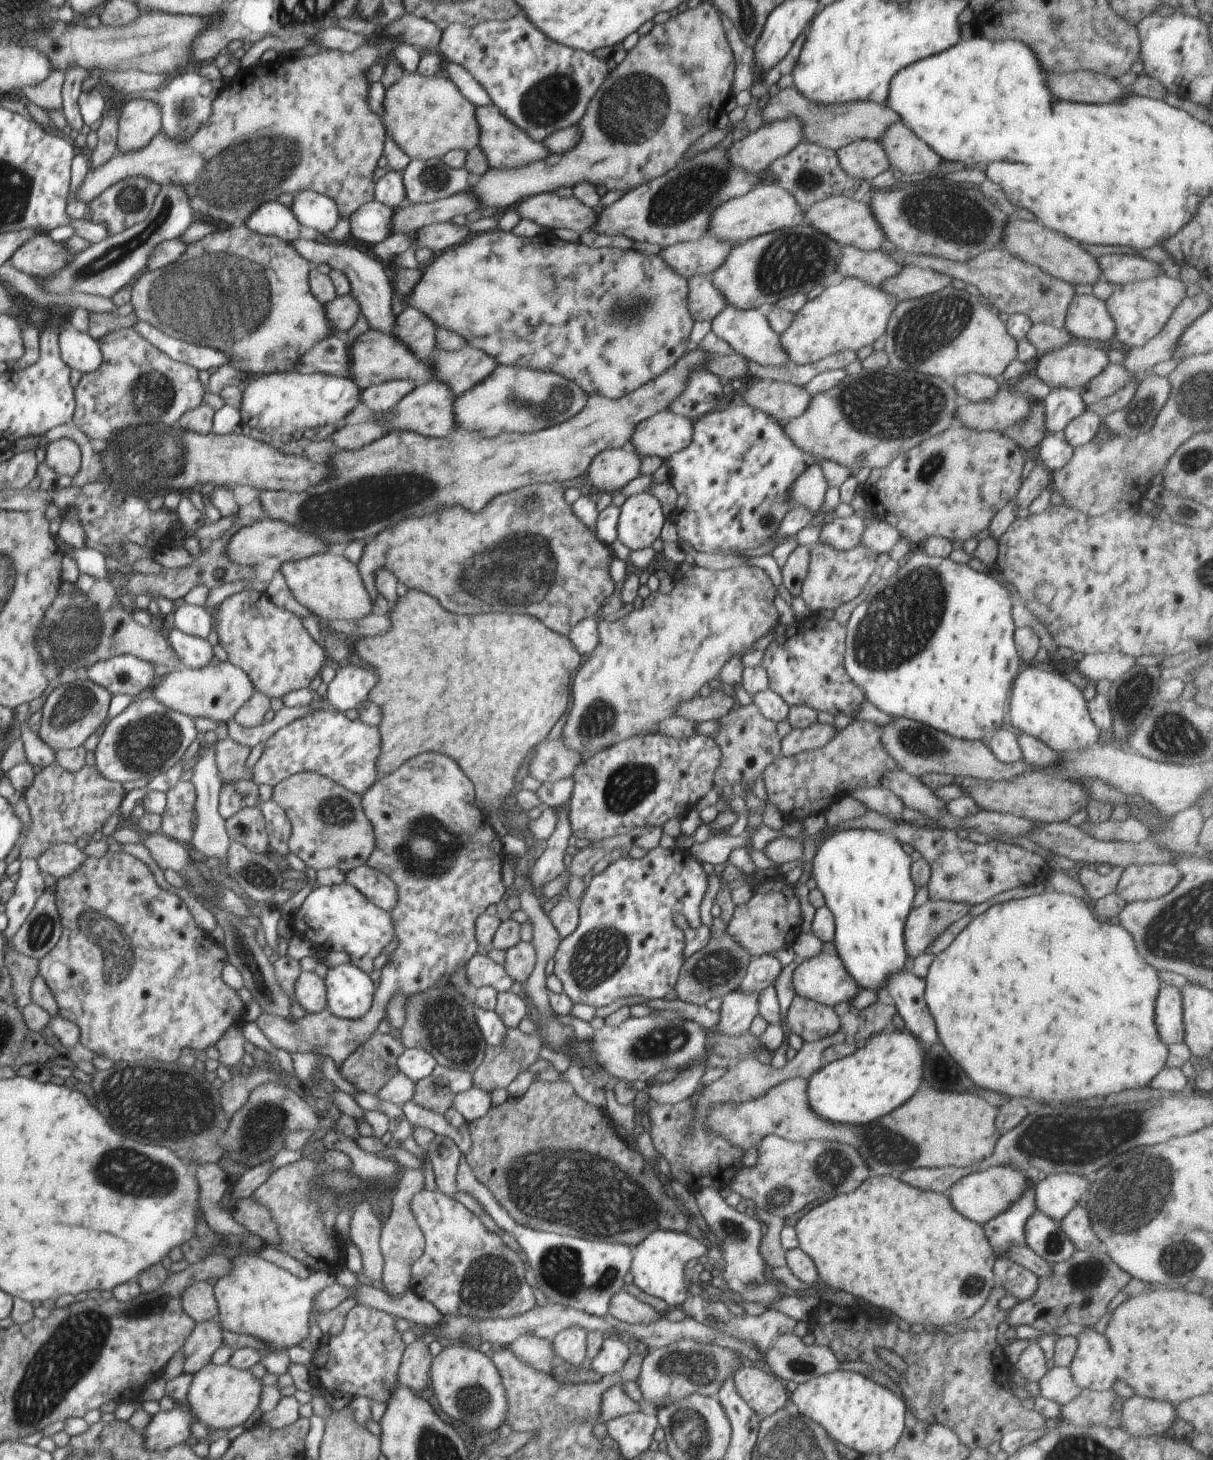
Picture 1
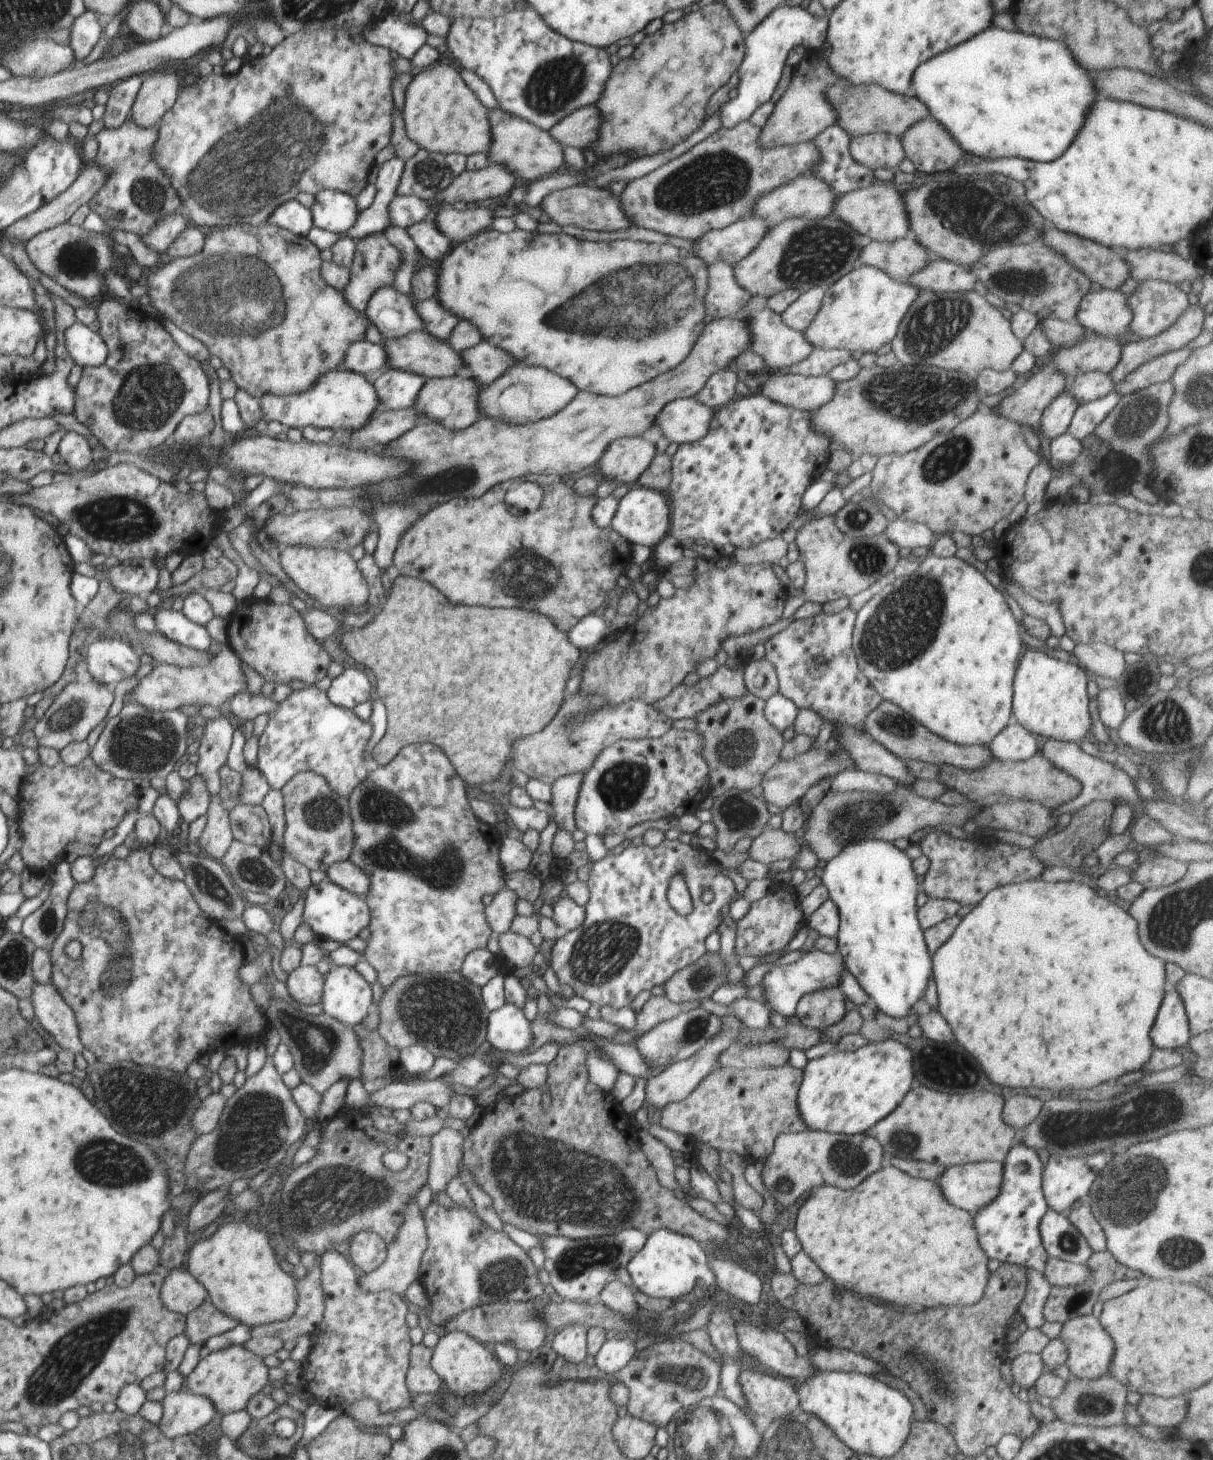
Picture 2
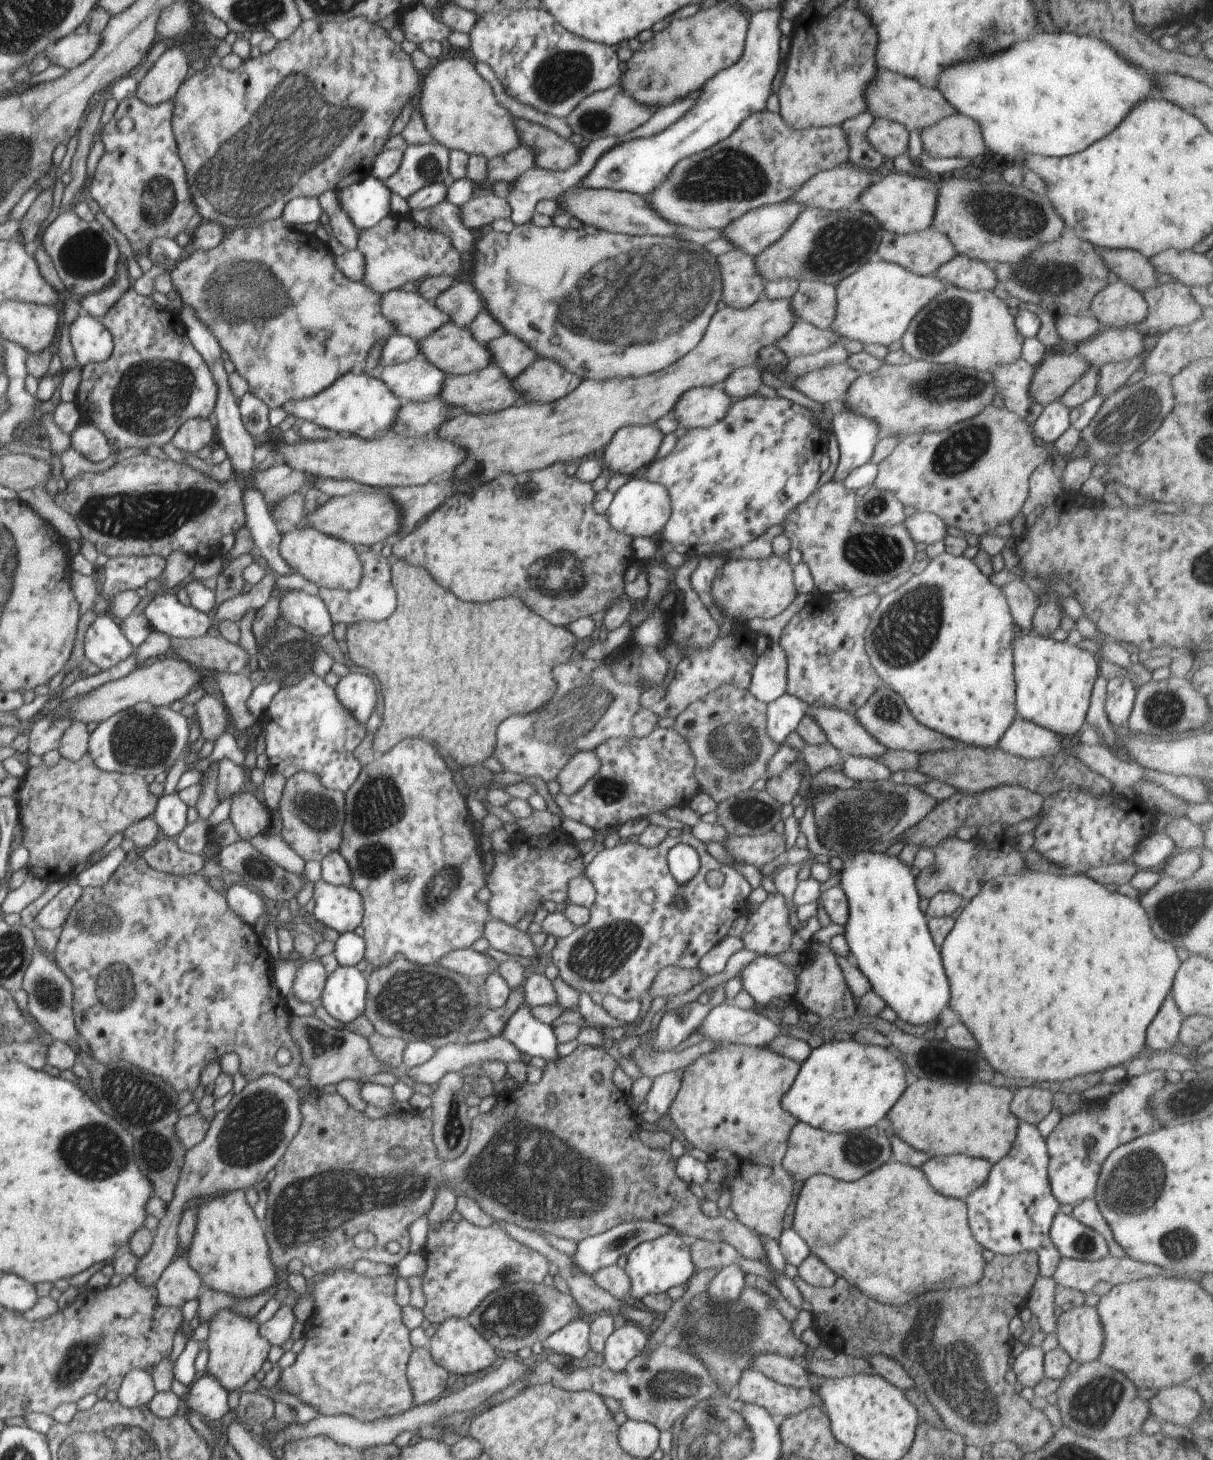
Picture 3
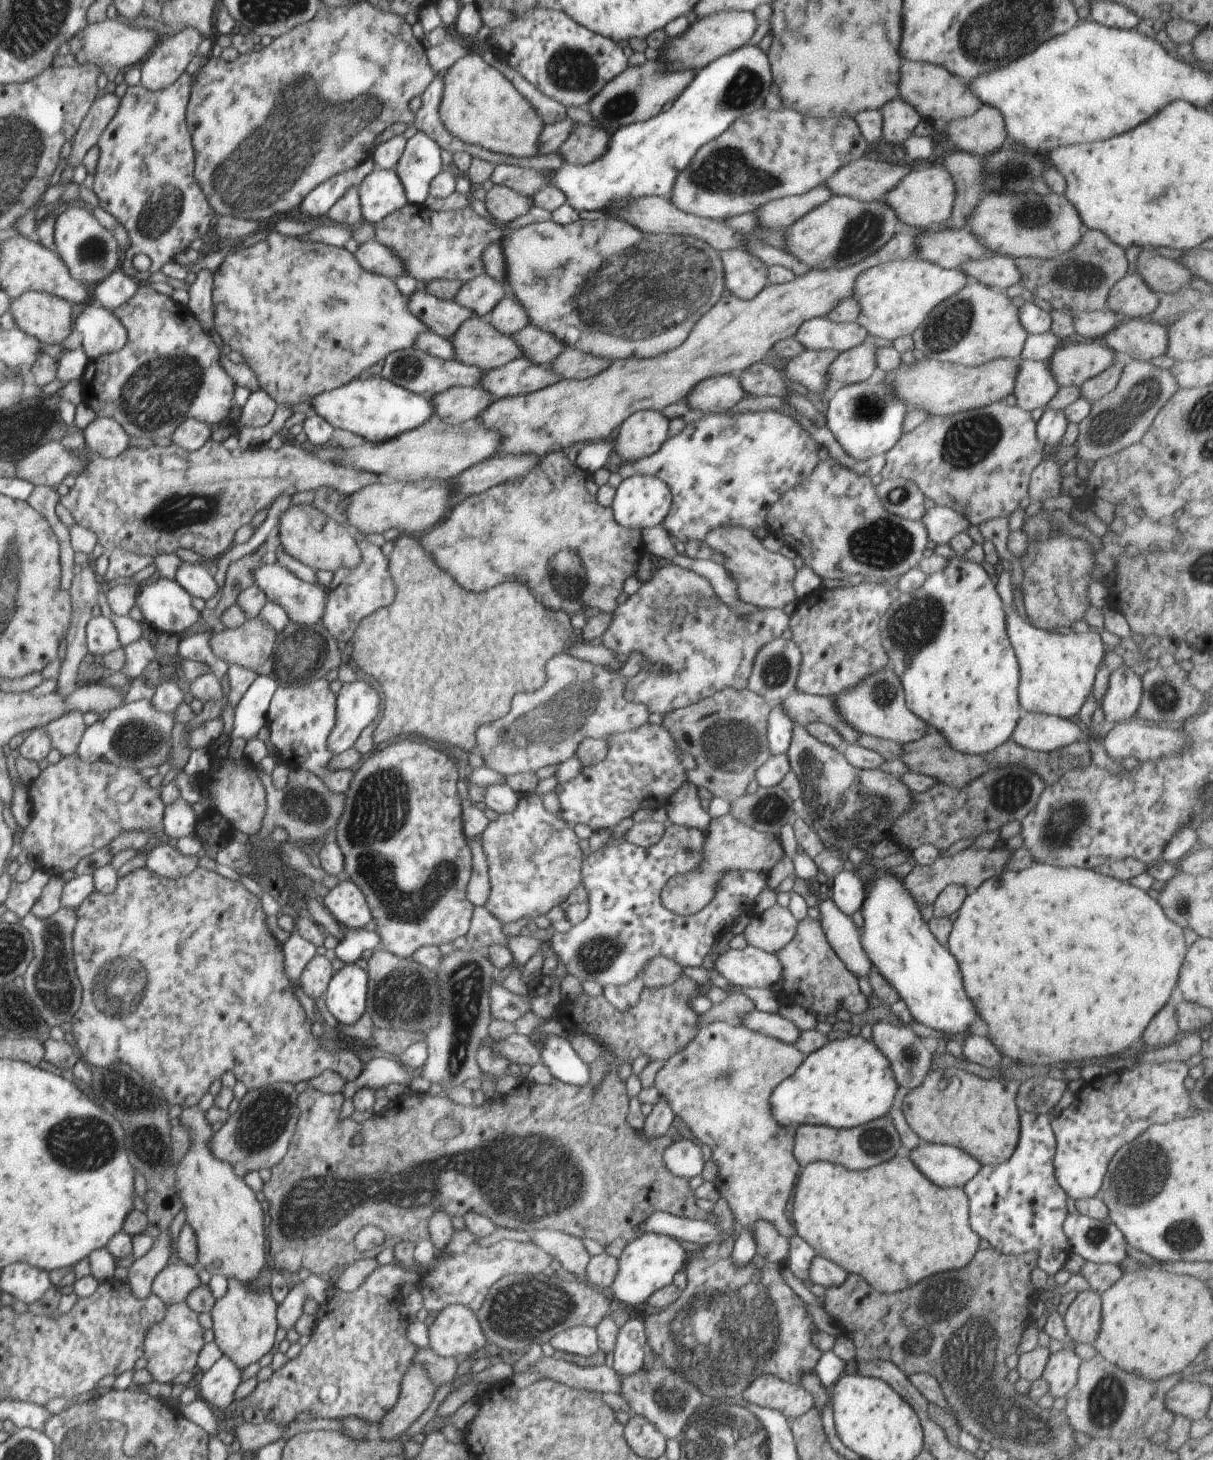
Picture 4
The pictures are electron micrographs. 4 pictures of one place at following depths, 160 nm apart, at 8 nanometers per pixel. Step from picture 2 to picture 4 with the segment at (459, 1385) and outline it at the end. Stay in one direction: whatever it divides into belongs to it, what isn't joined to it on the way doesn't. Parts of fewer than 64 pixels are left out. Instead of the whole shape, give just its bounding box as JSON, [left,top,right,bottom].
[428,1304,491,1360]

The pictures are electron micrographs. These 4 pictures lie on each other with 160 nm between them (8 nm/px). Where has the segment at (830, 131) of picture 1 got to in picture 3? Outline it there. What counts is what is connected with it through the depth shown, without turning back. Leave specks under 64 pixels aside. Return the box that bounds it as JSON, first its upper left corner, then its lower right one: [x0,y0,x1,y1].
[864,70,958,133]

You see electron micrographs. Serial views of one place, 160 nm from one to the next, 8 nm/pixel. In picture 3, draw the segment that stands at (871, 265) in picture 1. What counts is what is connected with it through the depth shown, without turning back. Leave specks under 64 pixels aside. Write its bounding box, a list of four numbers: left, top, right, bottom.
[878,227,958,276]

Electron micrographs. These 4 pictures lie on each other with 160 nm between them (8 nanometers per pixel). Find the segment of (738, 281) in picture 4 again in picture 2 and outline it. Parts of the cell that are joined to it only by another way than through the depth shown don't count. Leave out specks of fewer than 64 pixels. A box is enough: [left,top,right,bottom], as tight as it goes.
[704,260,752,319]

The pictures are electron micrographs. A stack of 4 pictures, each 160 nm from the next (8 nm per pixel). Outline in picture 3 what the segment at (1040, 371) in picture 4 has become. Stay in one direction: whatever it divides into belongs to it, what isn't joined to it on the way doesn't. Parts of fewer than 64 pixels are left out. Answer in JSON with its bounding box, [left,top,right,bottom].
[992,358,1045,427]

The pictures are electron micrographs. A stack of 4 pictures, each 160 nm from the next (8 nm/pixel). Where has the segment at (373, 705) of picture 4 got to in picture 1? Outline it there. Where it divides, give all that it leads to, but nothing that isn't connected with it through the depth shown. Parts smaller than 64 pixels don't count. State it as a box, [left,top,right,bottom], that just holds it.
[325,662,378,713]

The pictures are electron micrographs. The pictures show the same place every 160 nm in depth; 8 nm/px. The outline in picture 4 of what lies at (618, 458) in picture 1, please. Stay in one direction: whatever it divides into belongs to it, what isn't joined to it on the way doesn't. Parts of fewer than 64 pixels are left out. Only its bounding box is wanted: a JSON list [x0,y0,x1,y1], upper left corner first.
[613,410,670,462]

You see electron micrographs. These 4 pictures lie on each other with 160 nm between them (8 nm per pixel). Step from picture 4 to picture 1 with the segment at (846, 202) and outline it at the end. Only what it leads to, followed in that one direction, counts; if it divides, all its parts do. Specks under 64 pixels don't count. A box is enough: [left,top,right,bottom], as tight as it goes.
[711,221,842,310]

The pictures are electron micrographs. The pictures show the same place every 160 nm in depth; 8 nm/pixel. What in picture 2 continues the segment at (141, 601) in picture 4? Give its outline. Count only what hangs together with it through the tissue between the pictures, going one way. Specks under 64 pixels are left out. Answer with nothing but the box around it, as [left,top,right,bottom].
[154,602,212,652]

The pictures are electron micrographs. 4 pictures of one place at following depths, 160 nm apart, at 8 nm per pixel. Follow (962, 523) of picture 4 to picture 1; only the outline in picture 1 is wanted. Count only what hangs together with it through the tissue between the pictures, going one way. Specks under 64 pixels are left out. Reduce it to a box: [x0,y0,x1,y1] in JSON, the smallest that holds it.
[861,516,901,554]

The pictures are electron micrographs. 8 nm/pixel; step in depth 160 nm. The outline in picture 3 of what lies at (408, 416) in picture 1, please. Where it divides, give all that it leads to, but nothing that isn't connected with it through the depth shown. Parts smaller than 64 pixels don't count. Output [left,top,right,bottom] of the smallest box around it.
[439,363,523,414]

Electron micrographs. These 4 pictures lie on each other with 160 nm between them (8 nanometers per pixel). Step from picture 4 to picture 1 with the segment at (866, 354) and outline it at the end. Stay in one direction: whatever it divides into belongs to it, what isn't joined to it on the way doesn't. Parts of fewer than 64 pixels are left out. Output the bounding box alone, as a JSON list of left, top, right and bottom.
[744,379,813,425]

